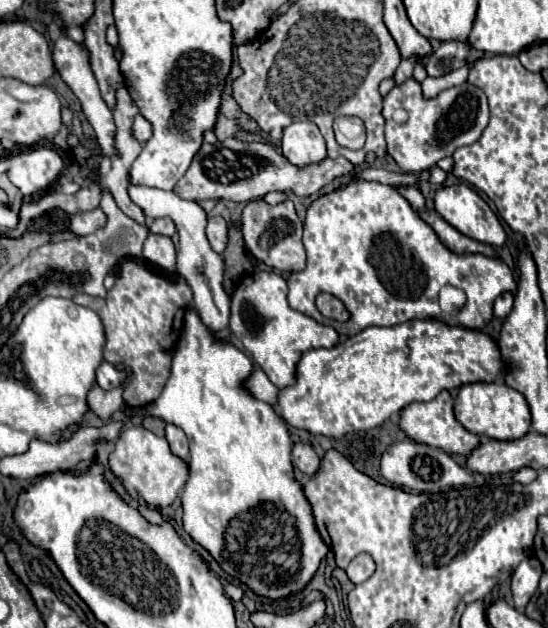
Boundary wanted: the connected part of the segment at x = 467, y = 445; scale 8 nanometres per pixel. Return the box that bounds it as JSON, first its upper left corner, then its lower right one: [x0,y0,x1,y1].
[400,391,480,457]

